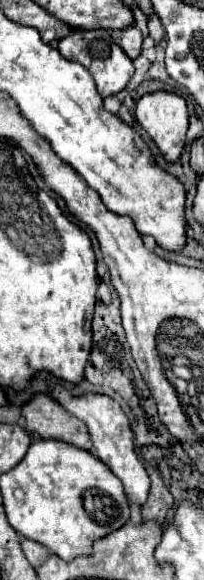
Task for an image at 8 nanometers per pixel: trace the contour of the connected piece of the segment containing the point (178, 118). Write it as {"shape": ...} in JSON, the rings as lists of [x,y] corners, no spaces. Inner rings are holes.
{"shape":[[[170,91],[148,93],[136,103],[134,115],[158,145],[164,159],[170,163],[178,161],[188,129],[186,101]]]}

